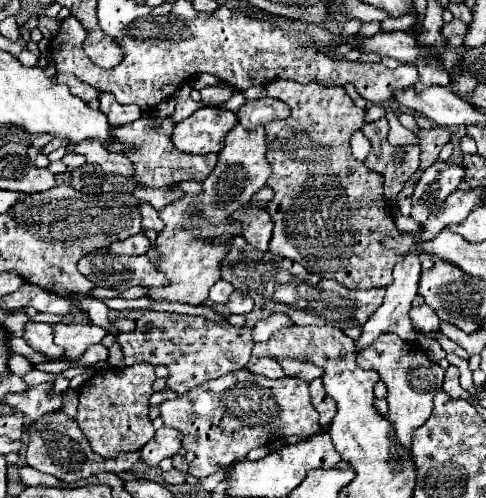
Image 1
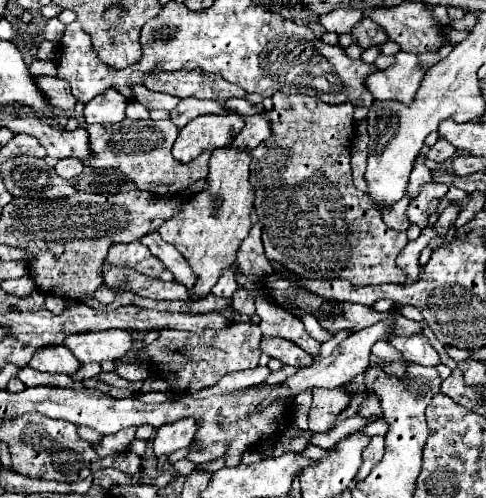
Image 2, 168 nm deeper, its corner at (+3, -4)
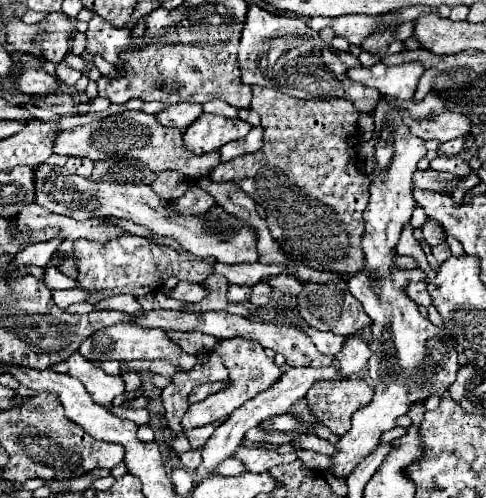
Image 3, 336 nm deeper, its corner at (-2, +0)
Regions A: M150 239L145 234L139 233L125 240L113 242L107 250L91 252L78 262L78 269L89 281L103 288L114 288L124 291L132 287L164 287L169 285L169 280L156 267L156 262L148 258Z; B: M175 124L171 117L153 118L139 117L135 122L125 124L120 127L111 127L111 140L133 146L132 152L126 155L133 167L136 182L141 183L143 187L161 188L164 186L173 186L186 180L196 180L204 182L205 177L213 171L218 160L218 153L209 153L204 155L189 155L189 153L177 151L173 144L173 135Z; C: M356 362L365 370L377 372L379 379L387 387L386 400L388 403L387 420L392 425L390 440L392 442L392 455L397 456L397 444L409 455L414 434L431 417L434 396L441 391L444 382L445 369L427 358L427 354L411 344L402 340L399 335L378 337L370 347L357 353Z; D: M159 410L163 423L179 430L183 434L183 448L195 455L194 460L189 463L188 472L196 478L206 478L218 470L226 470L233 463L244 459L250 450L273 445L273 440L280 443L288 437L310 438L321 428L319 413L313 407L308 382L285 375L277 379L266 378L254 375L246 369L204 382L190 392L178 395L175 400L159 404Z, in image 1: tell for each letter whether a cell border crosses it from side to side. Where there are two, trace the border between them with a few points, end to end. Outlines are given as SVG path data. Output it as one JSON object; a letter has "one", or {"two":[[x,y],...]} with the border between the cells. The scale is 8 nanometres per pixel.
{"A":{"two":[[107,250],[115,254],[145,255]]},"B":"one","C":"one","D":"one"}

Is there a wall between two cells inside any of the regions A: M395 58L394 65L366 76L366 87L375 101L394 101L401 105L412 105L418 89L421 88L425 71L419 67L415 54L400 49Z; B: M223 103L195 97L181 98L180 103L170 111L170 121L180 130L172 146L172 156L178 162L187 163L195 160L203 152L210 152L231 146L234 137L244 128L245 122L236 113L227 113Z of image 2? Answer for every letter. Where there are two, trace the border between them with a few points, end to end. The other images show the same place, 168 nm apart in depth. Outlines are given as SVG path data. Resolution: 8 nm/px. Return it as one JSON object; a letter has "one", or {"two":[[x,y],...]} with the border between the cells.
{"A":"one","B":{"two":[[226,113],[201,114],[193,117],[179,128]]}}

